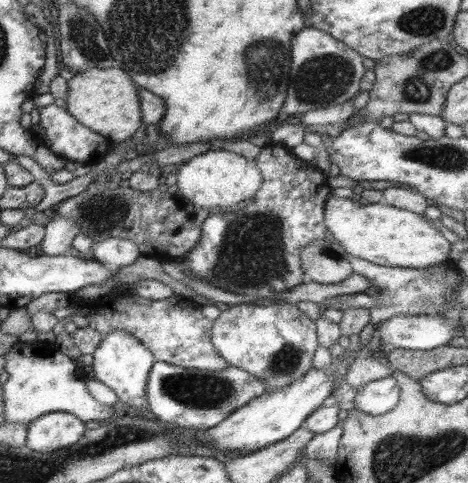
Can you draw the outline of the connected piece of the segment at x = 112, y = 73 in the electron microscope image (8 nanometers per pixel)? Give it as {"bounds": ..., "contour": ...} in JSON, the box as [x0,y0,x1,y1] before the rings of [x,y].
{"bounds":[65,65,143,142],"contour":[[[118,65],[104,69],[90,69],[67,80],[65,110],[80,123],[107,136],[113,142],[124,142],[143,124],[143,112],[138,84]]]}

